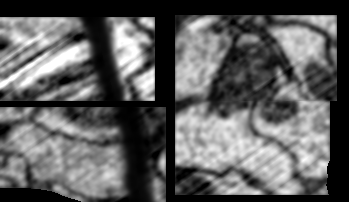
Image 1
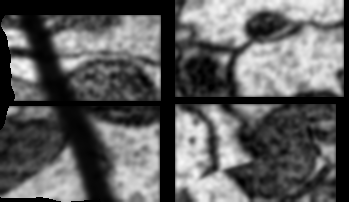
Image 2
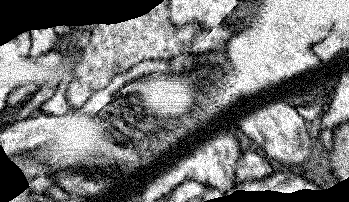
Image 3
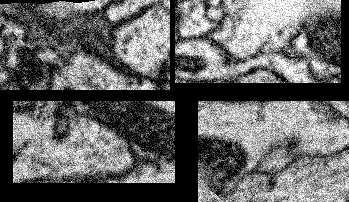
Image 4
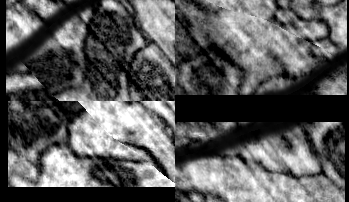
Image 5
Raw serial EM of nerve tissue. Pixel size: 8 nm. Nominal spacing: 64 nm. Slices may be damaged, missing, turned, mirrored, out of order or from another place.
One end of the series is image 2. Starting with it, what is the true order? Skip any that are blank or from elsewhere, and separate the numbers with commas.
2, 3, 1, 5, 4

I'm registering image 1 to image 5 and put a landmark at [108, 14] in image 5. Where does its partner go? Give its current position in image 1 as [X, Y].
[247, 47]

